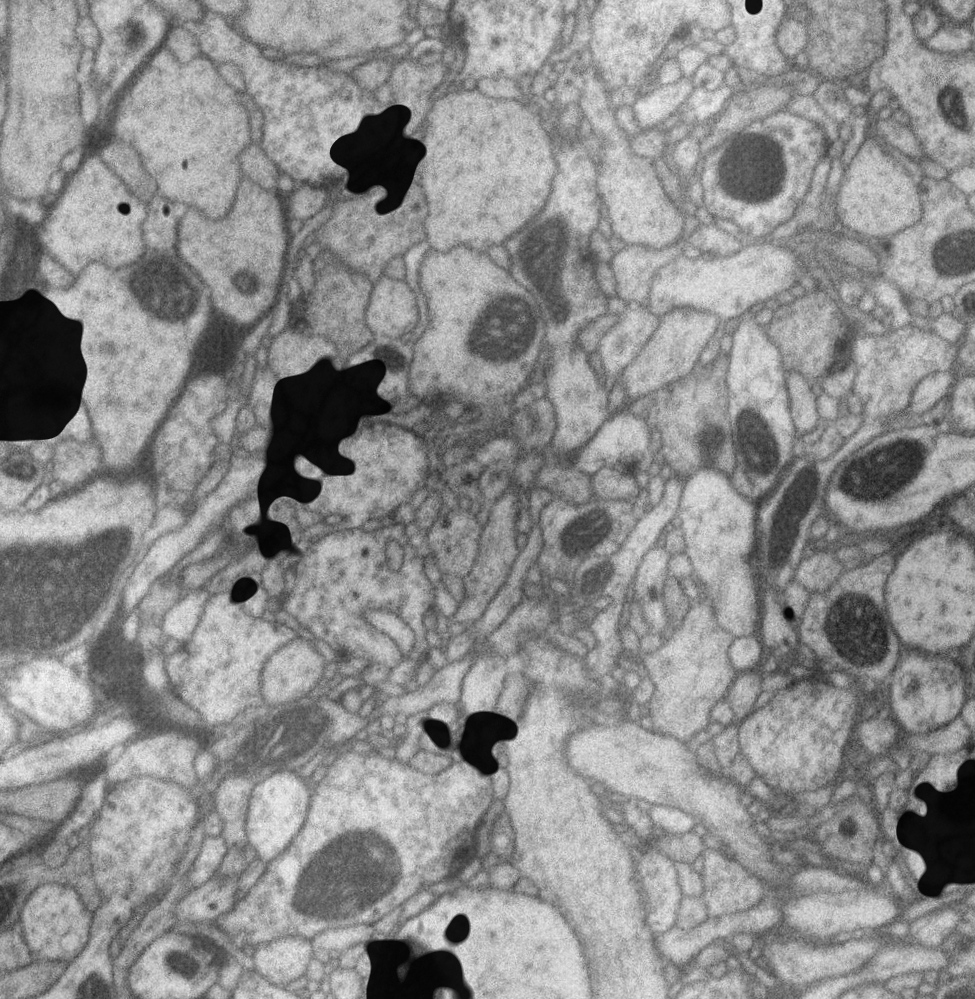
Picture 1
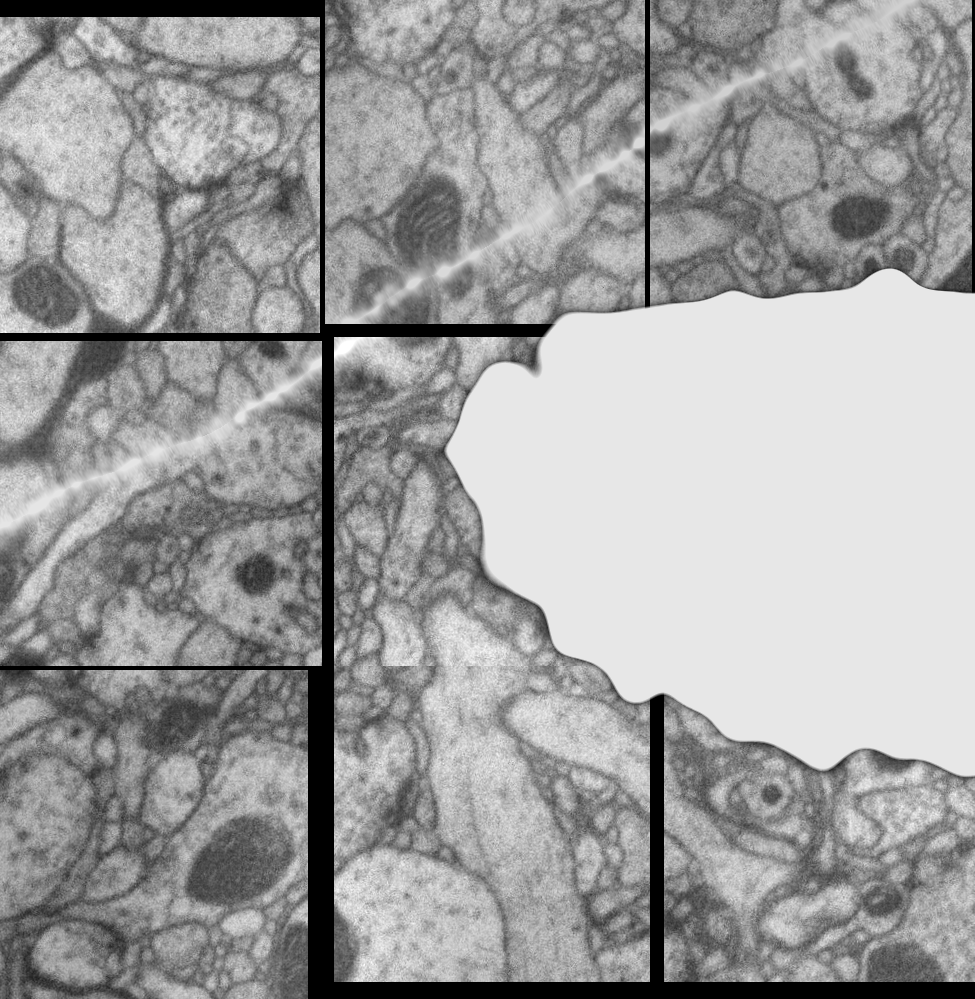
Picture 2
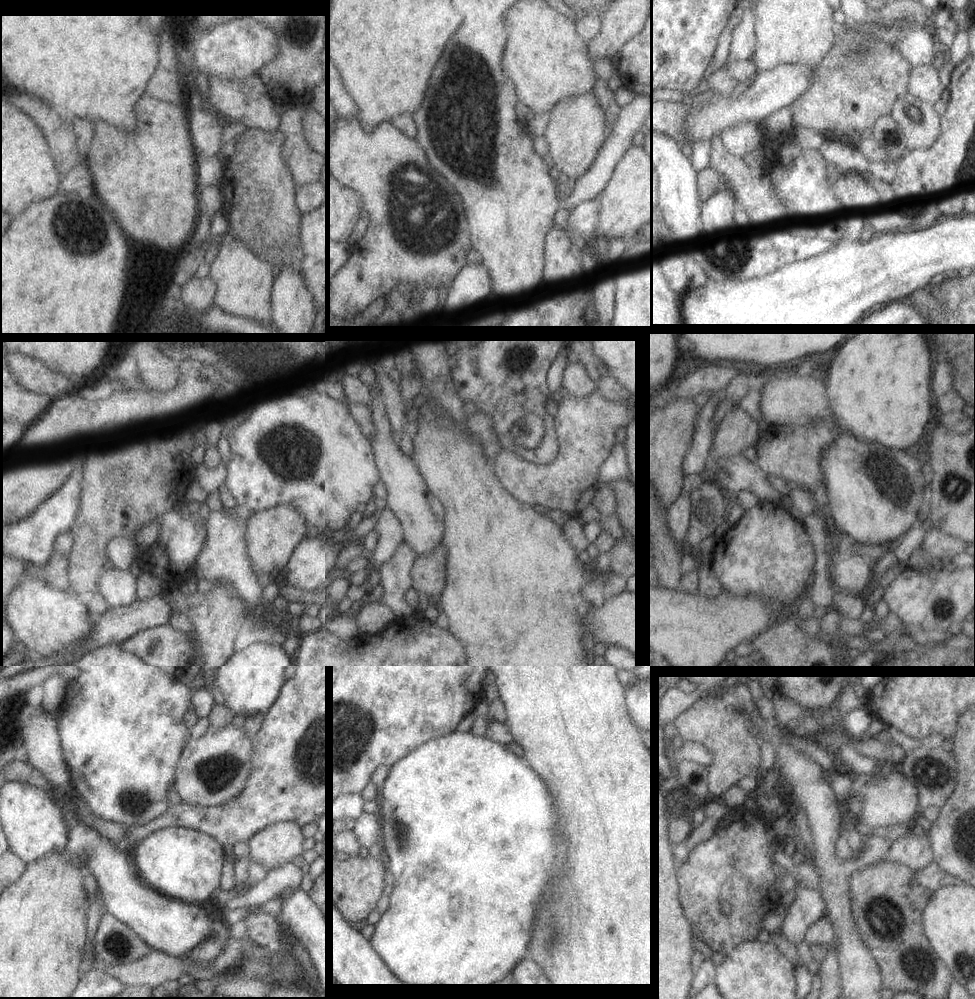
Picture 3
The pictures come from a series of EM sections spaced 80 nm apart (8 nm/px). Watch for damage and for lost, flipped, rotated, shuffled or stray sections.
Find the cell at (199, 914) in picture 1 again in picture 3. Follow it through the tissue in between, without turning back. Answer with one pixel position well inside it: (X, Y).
(213, 769)

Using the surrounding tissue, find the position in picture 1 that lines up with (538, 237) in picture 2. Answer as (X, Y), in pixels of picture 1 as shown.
(641, 271)

